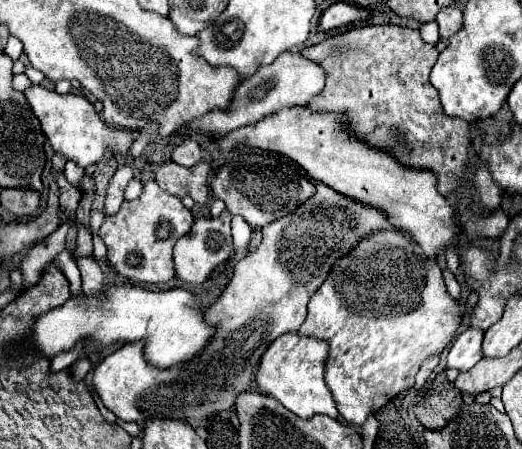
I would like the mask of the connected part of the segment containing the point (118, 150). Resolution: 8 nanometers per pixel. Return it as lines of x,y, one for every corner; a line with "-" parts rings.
37,83
27,87
23,93
25,93
27,103
31,105
33,113
41,121
41,129
43,129
45,137
51,141
53,149
57,153
63,153
67,159
73,159
81,167
87,167
87,165
95,165
97,161
101,161
105,157
105,149
113,151
115,155
127,155
127,151
133,143
133,133
127,129
107,127
99,119
95,107
85,97
73,95
73,93
59,95
57,91
49,91

